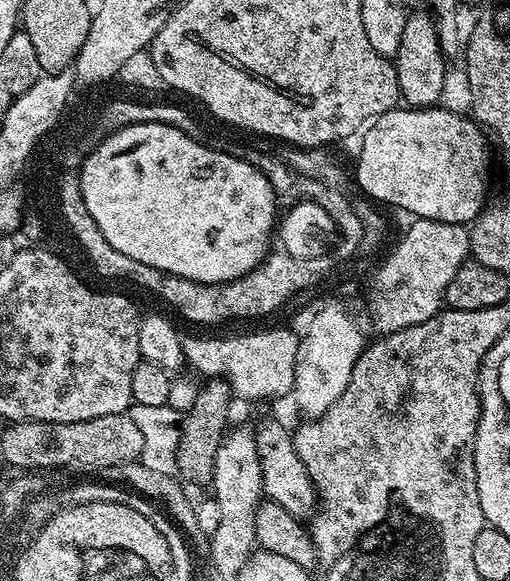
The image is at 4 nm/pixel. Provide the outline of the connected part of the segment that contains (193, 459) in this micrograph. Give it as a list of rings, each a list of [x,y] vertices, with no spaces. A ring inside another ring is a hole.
[[[218,377],[208,378],[195,395],[191,407],[180,424],[181,437],[175,453],[175,468],[178,478],[184,484],[210,484],[212,469],[215,467],[217,449],[223,442],[229,422],[229,407],[233,404],[231,387],[226,380]]]

